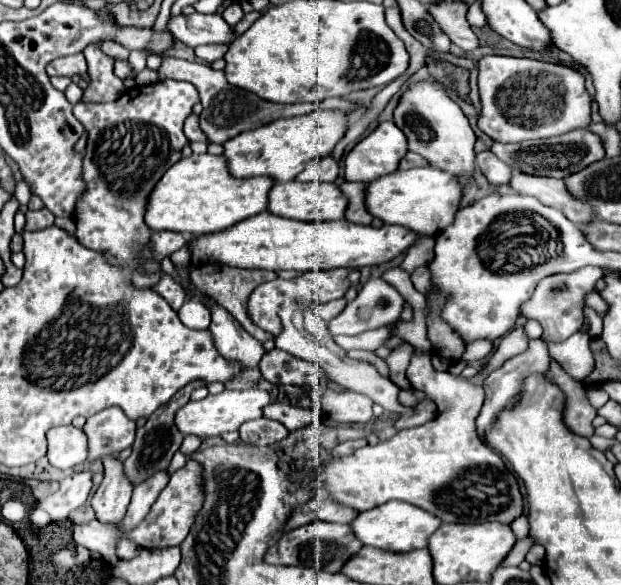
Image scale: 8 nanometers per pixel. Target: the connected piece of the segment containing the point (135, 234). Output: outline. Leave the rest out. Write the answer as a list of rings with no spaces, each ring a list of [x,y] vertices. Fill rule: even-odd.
[[[162,80],[148,86],[134,86],[126,90],[118,100],[106,104],[84,104],[78,102],[74,106],[74,116],[88,130],[88,146],[84,154],[84,180],[86,192],[78,200],[78,222],[76,222],[76,238],[80,244],[92,250],[112,252],[116,258],[128,262],[128,266],[136,274],[156,274],[160,270],[160,262],[152,258],[140,258],[144,250],[150,246],[152,230],[144,224],[146,198],[150,190],[154,190],[156,182],[162,178],[166,168],[174,166],[182,148],[186,146],[186,136],[182,132],[182,124],[192,112],[192,106],[198,102],[198,90],[188,82],[178,80]]]

